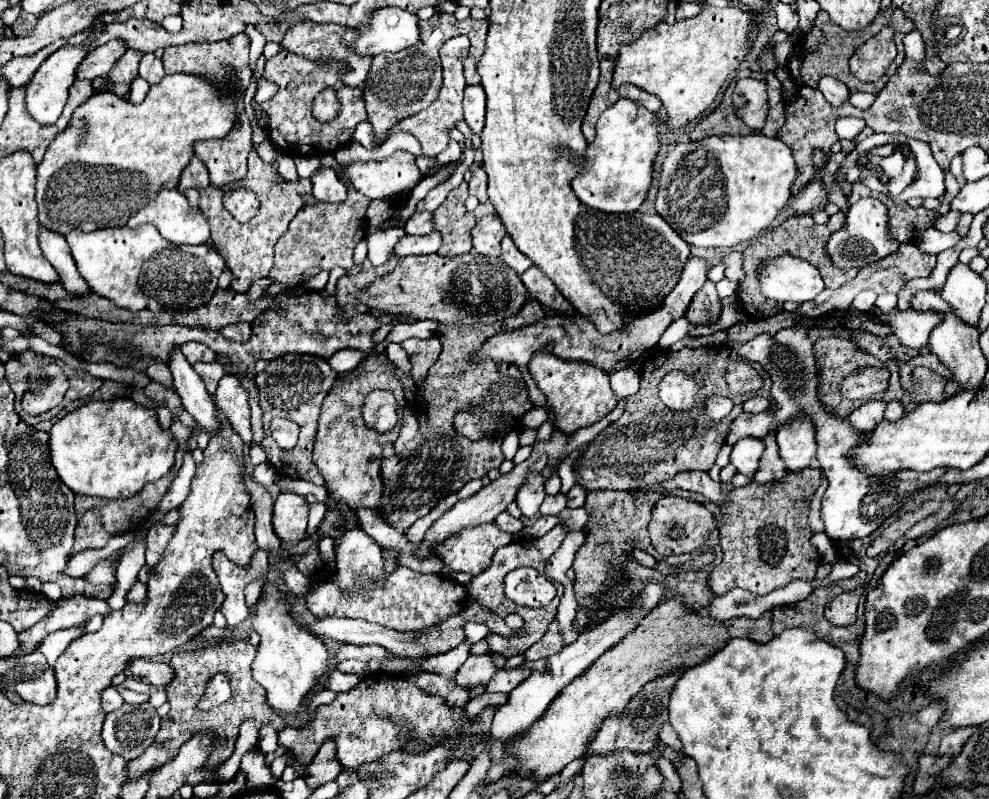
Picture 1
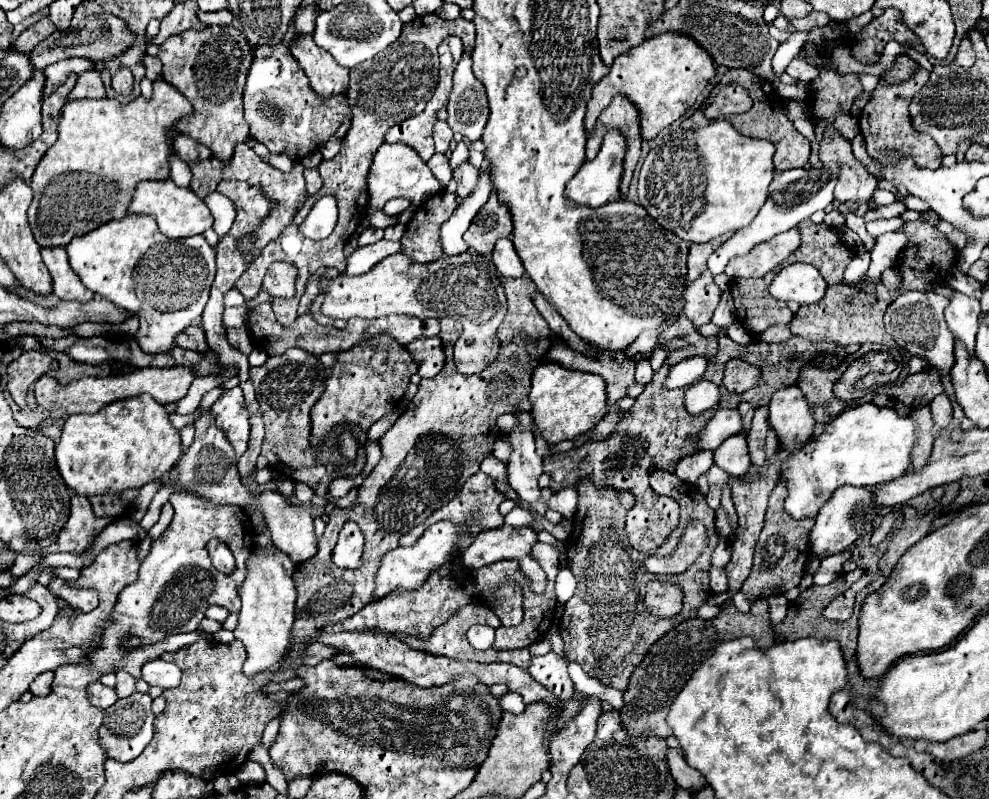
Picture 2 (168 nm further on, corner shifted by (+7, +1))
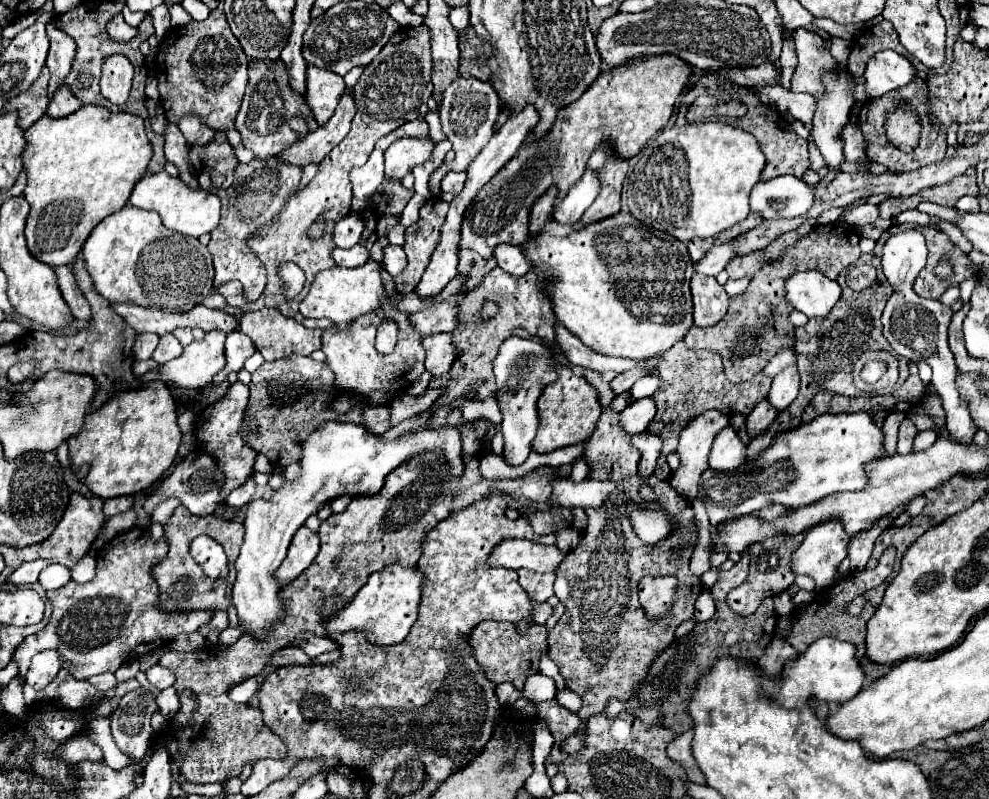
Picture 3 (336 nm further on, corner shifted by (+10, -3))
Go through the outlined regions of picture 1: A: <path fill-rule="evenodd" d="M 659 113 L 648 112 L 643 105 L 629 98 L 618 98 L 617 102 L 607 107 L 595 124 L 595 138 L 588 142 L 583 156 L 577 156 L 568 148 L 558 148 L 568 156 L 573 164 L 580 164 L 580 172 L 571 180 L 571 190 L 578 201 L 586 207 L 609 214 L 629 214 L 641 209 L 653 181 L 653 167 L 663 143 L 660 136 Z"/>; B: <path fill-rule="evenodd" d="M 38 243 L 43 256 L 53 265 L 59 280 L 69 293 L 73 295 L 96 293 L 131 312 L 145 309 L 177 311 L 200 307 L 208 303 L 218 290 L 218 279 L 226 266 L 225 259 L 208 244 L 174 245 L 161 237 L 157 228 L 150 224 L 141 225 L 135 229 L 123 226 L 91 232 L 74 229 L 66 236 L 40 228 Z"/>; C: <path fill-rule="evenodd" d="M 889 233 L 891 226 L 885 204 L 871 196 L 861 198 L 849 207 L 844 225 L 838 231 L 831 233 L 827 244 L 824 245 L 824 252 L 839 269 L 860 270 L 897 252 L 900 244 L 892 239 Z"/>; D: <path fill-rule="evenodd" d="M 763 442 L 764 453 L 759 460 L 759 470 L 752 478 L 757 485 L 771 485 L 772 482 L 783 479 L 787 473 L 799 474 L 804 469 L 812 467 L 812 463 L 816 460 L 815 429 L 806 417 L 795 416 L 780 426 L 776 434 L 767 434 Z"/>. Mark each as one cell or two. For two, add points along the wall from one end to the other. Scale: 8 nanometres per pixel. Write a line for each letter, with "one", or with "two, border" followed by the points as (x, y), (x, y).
A: one
B: two, border (65, 236), (64, 238), (76, 269), (91, 291)
C: one
D: two, border (776, 434), (775, 442), (778, 456), (788, 472)

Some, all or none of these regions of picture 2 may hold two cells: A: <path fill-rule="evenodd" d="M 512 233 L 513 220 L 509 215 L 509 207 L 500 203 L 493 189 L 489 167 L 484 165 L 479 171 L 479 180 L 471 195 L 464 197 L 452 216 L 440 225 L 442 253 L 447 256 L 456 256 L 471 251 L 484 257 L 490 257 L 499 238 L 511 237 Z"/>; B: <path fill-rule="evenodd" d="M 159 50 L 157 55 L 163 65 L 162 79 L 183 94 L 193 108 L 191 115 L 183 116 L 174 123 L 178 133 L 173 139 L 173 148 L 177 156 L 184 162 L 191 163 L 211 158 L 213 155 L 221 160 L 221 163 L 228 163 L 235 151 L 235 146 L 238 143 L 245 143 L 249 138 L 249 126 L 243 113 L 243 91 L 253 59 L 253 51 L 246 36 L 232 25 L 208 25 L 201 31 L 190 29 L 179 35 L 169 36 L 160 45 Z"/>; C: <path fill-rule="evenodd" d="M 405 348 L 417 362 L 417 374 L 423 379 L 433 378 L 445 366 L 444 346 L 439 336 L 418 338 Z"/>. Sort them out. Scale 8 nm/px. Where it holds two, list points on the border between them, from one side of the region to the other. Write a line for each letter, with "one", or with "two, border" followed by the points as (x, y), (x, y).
A: two, border (494, 190), (473, 216), (462, 235), (469, 250)
B: two, border (178, 133), (189, 134), (198, 142), (201, 142), (213, 154)
C: one

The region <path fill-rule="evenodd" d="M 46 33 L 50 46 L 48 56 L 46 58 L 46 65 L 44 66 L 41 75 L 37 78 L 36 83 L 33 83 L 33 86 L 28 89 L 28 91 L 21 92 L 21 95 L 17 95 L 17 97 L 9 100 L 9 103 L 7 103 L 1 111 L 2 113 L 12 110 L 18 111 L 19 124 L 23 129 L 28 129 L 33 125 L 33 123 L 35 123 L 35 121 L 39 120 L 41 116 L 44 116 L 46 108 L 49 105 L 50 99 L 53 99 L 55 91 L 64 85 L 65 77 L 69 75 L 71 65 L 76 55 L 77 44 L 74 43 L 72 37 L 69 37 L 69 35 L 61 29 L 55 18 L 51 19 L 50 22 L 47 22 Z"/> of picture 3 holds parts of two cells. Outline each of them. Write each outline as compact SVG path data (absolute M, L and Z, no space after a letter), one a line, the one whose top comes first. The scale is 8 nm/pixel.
M51 19L46 24L46 33L49 39L49 50L46 58L46 66L50 70L50 79L47 88L48 99L58 88L64 85L65 77L71 71L71 65L75 59L77 44L57 24L56 19Z
M45 65L36 83L33 83L28 91L21 92L21 95L9 100L9 103L2 108L1 112L18 111L21 128L28 129L46 113L46 108L50 102L47 92L49 79L50 70Z

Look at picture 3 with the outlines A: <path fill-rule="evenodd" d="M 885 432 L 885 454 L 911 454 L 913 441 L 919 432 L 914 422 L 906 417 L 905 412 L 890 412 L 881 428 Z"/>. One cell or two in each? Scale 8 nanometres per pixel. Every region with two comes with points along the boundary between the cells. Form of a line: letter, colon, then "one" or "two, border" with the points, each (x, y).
A: two, border (906, 417), (898, 427), (895, 448), (897, 453)

